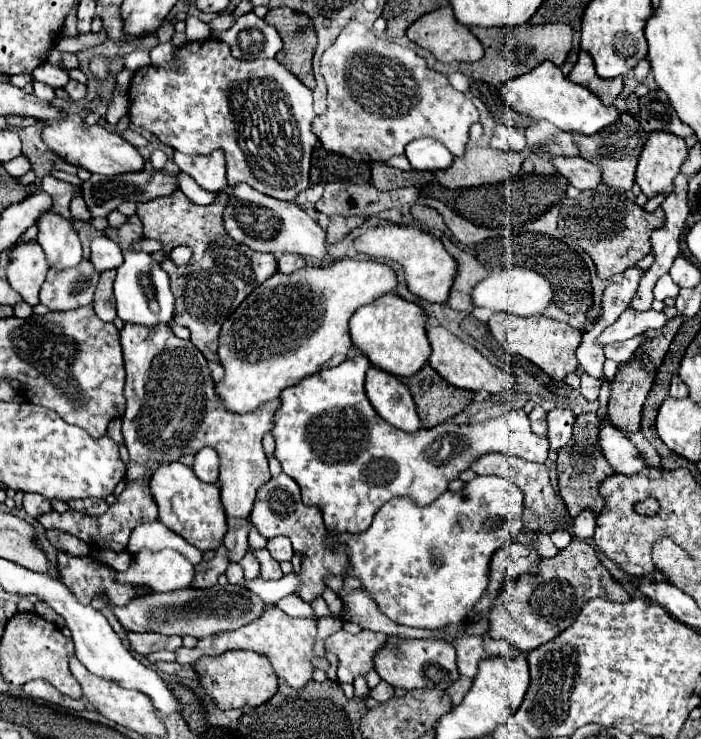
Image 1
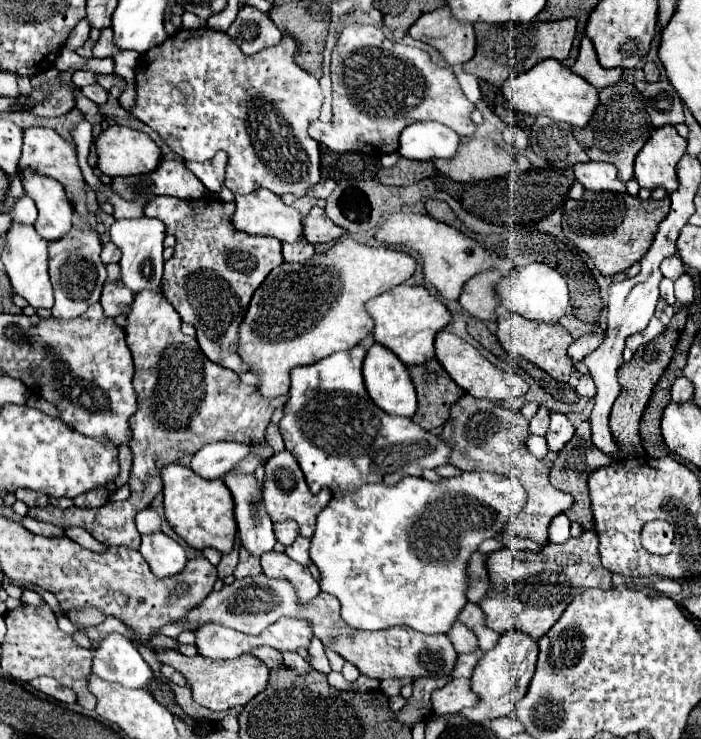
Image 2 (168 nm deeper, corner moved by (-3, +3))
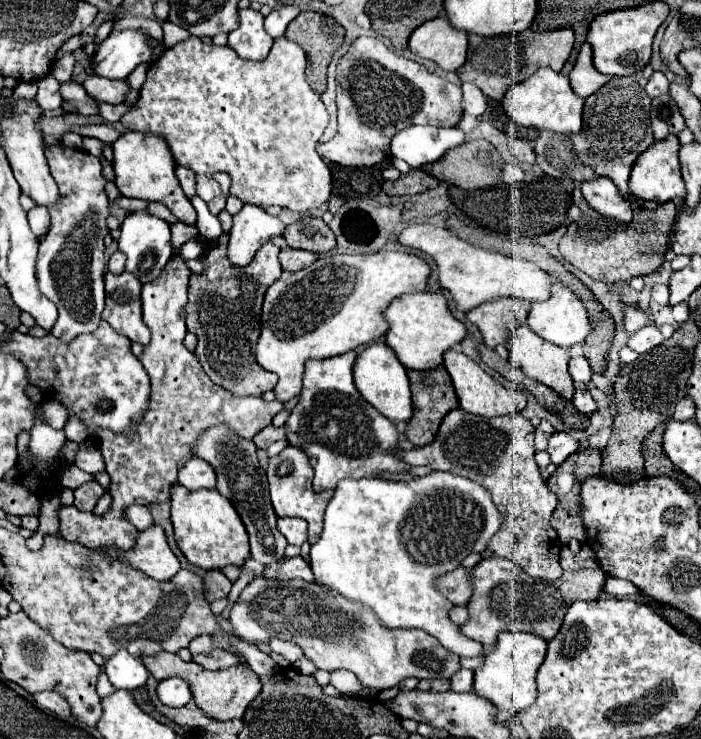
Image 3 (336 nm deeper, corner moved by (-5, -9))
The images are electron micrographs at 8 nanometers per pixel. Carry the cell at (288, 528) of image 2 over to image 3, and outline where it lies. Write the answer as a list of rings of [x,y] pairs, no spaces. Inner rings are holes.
[[[278,518],[278,530],[288,540],[288,544],[292,544],[292,546],[302,546],[306,542],[306,538],[308,538],[304,520]]]

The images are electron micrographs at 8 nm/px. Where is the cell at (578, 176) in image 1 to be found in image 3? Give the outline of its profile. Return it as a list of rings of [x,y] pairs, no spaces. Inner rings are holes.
[[[594,176],[588,182],[582,182],[582,194],[586,198],[586,202],[600,214],[616,218],[620,222],[630,222],[632,216],[632,208],[628,204],[628,200],[624,200],[624,196],[618,192],[616,184],[612,180],[608,180],[606,176]]]

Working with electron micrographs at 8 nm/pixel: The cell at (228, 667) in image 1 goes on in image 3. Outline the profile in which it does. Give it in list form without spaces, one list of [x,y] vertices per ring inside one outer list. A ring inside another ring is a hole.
[[[158,652],[152,656],[142,656],[144,666],[148,668],[148,672],[156,678],[156,680],[166,680],[168,676],[178,676],[182,680],[188,682],[194,702],[196,706],[210,718],[226,722],[226,720],[234,720],[234,718],[242,718],[242,714],[246,712],[246,708],[250,706],[250,702],[262,692],[262,682],[260,678],[246,666],[232,666],[232,668],[224,668],[224,670],[204,670],[202,666],[194,664],[194,662],[184,662],[178,654],[172,652]]]

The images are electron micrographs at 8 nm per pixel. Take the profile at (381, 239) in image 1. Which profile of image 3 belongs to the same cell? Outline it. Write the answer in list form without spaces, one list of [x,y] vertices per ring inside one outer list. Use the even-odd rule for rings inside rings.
[[[412,224],[400,232],[398,242],[406,248],[428,254],[436,262],[438,284],[452,294],[454,304],[460,312],[468,312],[468,310],[476,308],[478,304],[498,298],[498,296],[524,298],[528,302],[546,300],[546,296],[550,296],[552,276],[542,272],[536,264],[520,260],[516,256],[504,256],[498,252],[488,252],[488,250],[476,248],[476,246],[460,240],[448,228],[438,228],[432,224]]]

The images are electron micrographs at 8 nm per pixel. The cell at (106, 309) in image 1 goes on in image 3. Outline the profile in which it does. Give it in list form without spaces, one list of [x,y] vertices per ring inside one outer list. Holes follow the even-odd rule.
[[[122,272],[120,276],[116,274],[106,274],[106,308],[102,312],[102,320],[106,320],[116,332],[128,336],[132,342],[148,344],[150,340],[150,330],[142,322],[142,306],[140,306],[140,290],[138,288],[140,280],[136,276],[130,276],[128,272]]]

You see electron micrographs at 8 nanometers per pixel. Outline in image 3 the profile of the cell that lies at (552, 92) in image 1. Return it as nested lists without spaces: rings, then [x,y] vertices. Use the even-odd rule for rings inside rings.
[[[540,68],[534,76],[524,80],[522,84],[512,86],[504,100],[502,100],[508,116],[524,128],[538,128],[538,130],[552,130],[560,134],[572,134],[582,130],[582,110],[584,100],[574,94],[568,84],[568,78],[552,68]]]

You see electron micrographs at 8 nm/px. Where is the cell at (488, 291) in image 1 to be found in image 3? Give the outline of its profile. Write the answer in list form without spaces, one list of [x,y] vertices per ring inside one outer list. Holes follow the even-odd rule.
[[[554,282],[550,288],[550,298],[544,302],[534,302],[530,312],[528,312],[528,320],[526,324],[544,340],[556,344],[556,346],[574,346],[574,344],[582,344],[584,338],[590,334],[590,322],[588,322],[588,314],[586,308],[582,306],[582,302],[578,300],[578,296],[564,284]]]

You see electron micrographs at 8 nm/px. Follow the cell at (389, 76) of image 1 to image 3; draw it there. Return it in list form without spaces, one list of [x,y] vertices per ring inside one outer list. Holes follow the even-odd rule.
[[[356,38],[348,52],[342,56],[336,68],[336,84],[338,84],[338,132],[332,140],[320,142],[316,146],[318,154],[330,162],[342,166],[374,166],[386,158],[390,158],[390,140],[400,130],[412,124],[432,124],[442,128],[454,128],[462,118],[462,90],[452,82],[430,74],[422,64],[414,60],[402,58],[388,50],[380,38]]]

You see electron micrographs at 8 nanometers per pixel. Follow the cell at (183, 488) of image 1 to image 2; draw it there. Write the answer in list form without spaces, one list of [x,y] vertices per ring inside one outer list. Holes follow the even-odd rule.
[[[170,464],[162,470],[164,510],[172,530],[194,550],[216,548],[228,554],[234,548],[238,528],[234,520],[234,500],[222,480],[204,480],[188,466]]]

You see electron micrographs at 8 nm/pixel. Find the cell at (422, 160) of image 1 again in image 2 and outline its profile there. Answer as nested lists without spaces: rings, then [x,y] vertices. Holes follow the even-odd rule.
[[[416,122],[400,134],[398,154],[412,160],[452,158],[458,150],[460,136],[440,122]]]

